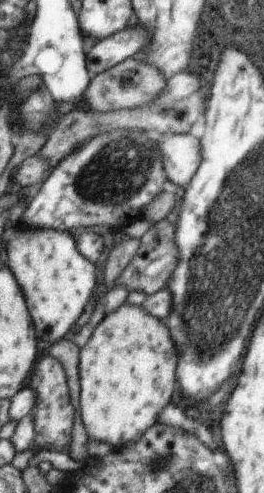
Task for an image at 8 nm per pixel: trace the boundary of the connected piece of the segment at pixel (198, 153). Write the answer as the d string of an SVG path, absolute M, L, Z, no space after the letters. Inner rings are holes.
M191 133L163 135L159 138L166 174L179 190L191 182L202 161L202 144Z

